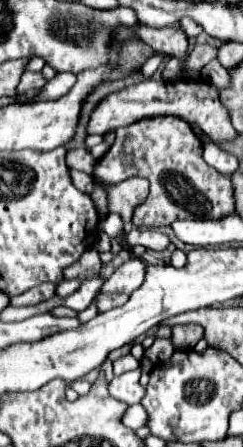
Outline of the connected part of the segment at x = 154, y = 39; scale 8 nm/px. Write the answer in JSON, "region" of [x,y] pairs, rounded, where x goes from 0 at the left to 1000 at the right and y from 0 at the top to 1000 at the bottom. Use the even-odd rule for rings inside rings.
{"region":[[[564,49],[547,58],[547,69],[601,101],[617,101],[642,119],[683,119],[700,128],[741,132],[741,150],[765,150],[765,132],[774,132],[774,87],[749,74],[749,65],[733,60],[733,51],[716,60],[667,60],[667,65],[626,65],[601,60],[584,51]]]}

